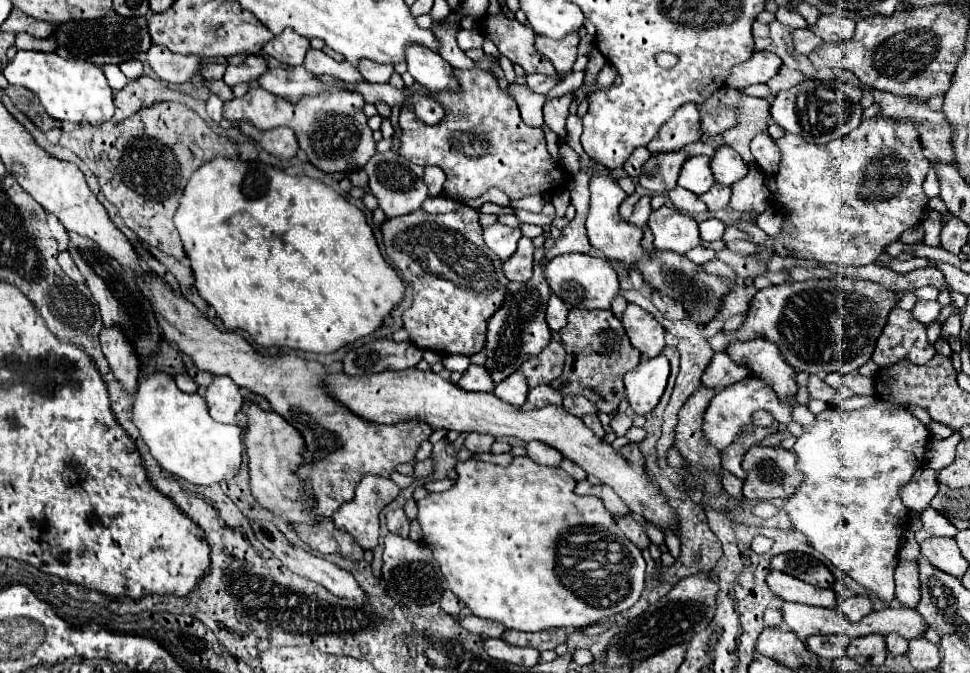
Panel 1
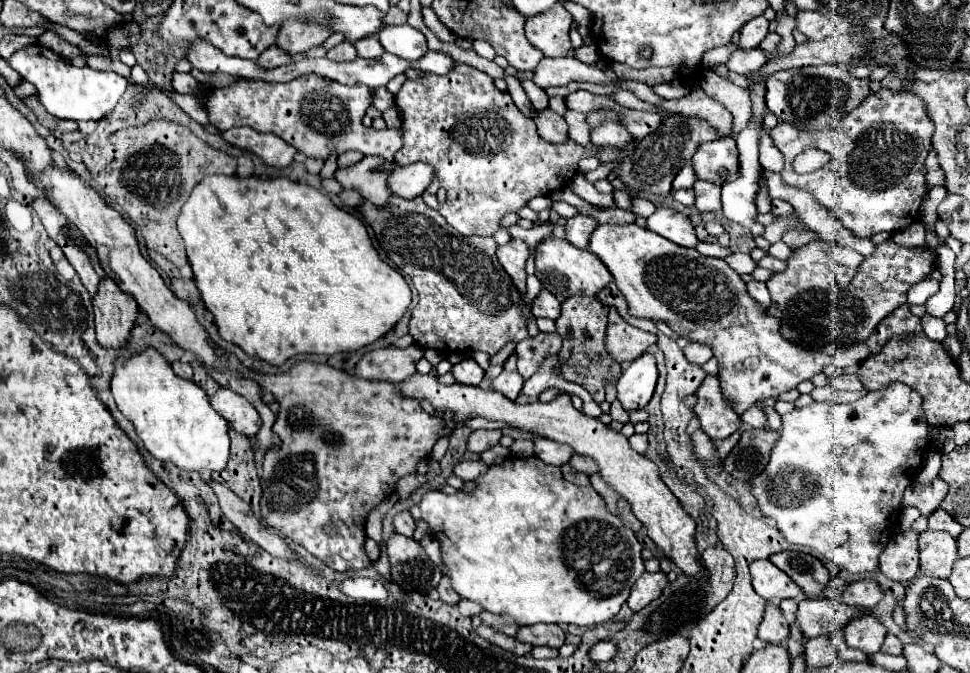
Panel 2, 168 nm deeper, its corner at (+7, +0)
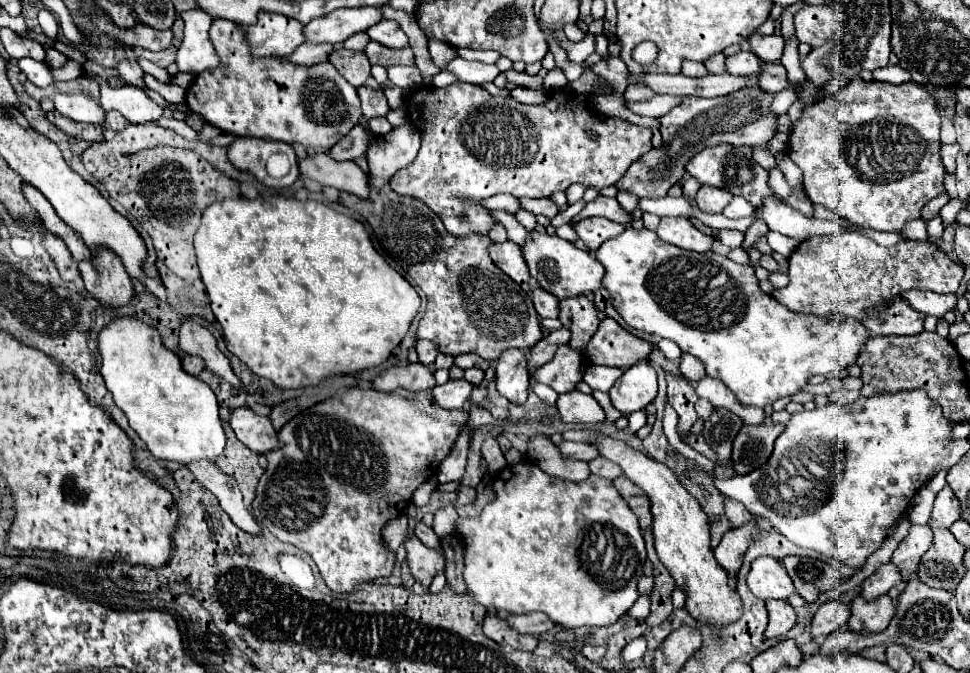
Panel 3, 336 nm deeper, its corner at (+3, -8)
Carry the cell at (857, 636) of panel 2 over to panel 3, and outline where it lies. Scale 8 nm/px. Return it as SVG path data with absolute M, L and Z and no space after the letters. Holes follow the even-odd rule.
M889 595L879 597L879 601L863 601L861 597L855 597L851 603L851 619L849 619L849 631L859 635L875 635L883 633L891 619L895 615L895 603L889 599Z

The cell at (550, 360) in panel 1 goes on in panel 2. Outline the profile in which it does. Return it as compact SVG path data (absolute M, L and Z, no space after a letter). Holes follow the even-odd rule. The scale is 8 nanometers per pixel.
M539 333L537 337L523 339L515 347L515 353L519 355L517 369L519 369L521 377L529 379L539 369L541 361L549 355L557 355L559 349L561 349L559 333Z

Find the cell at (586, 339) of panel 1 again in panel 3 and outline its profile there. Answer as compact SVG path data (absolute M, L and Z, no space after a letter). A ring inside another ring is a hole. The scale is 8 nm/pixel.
M571 297L559 303L559 319L563 327L571 331L569 345L579 351L583 357L587 355L587 343L599 329L597 307L589 297Z

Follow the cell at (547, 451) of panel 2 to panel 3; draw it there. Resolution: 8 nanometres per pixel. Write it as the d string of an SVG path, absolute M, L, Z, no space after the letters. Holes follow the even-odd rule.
M563 441L559 445L559 451L563 457L571 459L571 461L591 461L595 457L599 457L599 453L595 453L595 447L589 443L573 443L573 441Z

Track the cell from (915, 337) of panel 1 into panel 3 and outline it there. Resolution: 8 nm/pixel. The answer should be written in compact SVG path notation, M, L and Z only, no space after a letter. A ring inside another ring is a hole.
M905 299L895 301L879 311L879 317L867 317L863 325L869 329L871 337L885 335L917 335L923 331L925 313L915 311Z

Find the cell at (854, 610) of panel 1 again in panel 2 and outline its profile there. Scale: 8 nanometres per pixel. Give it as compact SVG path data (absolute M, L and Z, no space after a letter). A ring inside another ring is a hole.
M859 579L845 587L841 601L859 609L873 609L883 599L883 589L875 579Z

